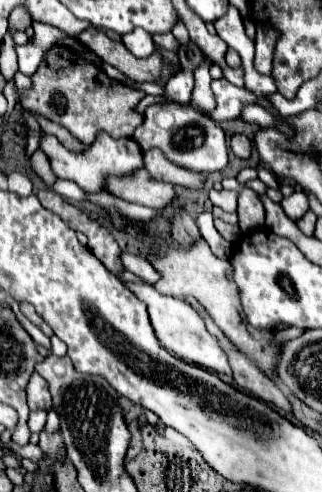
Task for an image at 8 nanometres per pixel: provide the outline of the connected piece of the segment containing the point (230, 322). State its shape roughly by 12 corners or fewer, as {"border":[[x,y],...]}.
{"border":[[169,244],[147,260],[157,290],[193,296],[265,374],[281,346],[241,318],[227,260],[207,244]]}

